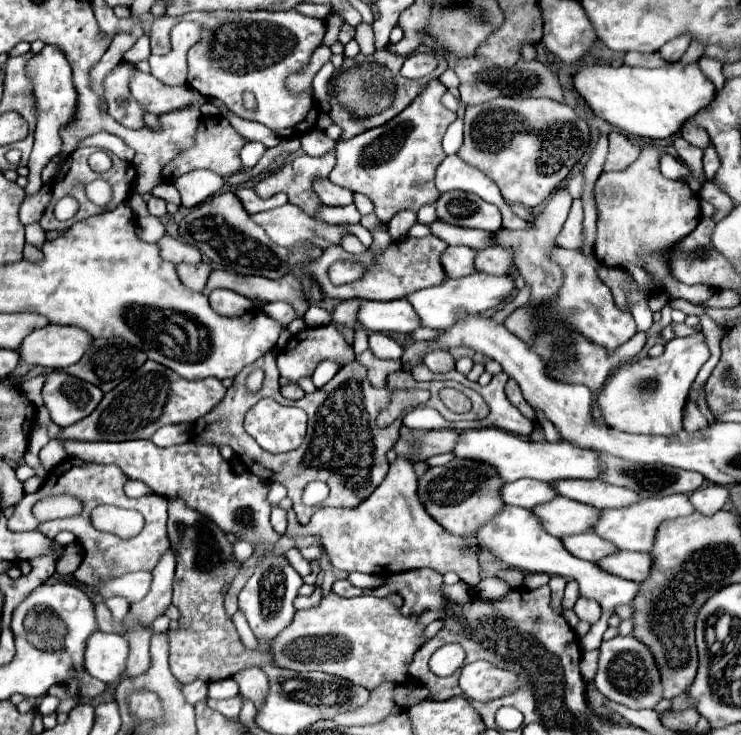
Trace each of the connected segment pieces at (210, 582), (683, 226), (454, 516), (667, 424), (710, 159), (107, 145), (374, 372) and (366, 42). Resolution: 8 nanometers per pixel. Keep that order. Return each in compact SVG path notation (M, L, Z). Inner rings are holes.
M168 498L168 538L174 544L174 556L176 556L172 604L180 610L180 628L176 630L176 634L172 638L168 638L170 670L172 670L174 678L182 684L188 684L194 680L202 680L202 682L210 684L216 680L232 678L236 672L250 668L250 666L258 666L258 668L262 668L266 664L276 666L276 662L272 660L270 640L258 642L258 648L254 648L254 650L246 648L234 628L232 618L224 610L224 594L240 568L240 562L236 562L236 558L232 556L232 544L228 542L226 534L212 520L204 518L202 514L196 514L196 510L188 510L188 506L184 506L184 502L180 502L176 498Z
M646 146L640 150L638 160L622 172L602 172L596 182L596 240L594 254L604 266L618 268L624 262L636 264L646 272L652 272L670 298L684 298L692 304L708 300L714 292L710 286L702 284L682 284L670 274L668 258L664 256L676 242L686 238L700 222L700 206L688 184L668 180L660 174L662 152L656 146Z
M454 458L446 466L428 468L418 480L420 500L424 502L428 514L432 514L432 518L436 518L436 522L440 522L440 526L444 526L448 532L458 536L476 532L480 524L488 522L504 508L504 502L500 502L502 486L504 480L492 466L464 458Z
M702 332L674 338L666 344L666 350L658 358L642 358L632 364L624 364L608 378L608 384L598 392L598 406L608 426L632 434L676 434L682 430L682 412L688 400L690 386L698 376L698 370L710 358L710 348Z
M710 142L706 148L704 148L704 172L706 172L706 178L710 180L714 170L718 168L718 154L716 154L716 148L714 144Z
M101 132L94 136L88 137L80 142L79 147L94 146L106 151L111 151L119 158L131 162L134 158L135 152L128 147L119 137Z
M370 350L358 354L356 356L356 362L360 362L368 370L368 380L374 386L384 386L388 374L392 374L392 372L396 372L396 370L402 368L400 360L380 360Z
M358 24L356 26L356 42L360 44L360 50L362 50L362 54L366 54L366 56L370 56L370 54L374 54L374 32L372 32L372 26L370 24Z

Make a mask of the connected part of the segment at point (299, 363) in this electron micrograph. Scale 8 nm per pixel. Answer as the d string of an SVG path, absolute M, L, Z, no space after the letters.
M334 324L304 328L280 350L278 370L280 376L296 382L302 376L312 376L312 370L328 358L348 358L352 362L354 350Z

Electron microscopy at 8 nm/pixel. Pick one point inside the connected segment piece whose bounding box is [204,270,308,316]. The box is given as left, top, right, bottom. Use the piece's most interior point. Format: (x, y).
(288, 288)

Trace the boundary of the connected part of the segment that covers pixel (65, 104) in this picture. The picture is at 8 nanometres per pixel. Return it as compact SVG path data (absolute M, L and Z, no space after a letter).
M46 44L42 48L42 52L32 58L32 62L28 62L28 76L30 76L30 82L32 82L32 88L34 88L34 96L36 96L36 102L38 102L38 124L36 124L36 136L34 136L34 148L32 148L32 154L30 154L30 162L28 162L28 168L30 168L30 174L28 174L28 186L24 188L26 194L36 194L40 188L42 188L42 178L40 178L40 172L44 170L44 166L60 154L60 148L62 148L62 140L60 140L60 126L68 124L72 118L74 118L74 112L76 112L76 88L72 84L72 68L70 68L70 62L66 60L66 54L52 46L52 44Z

